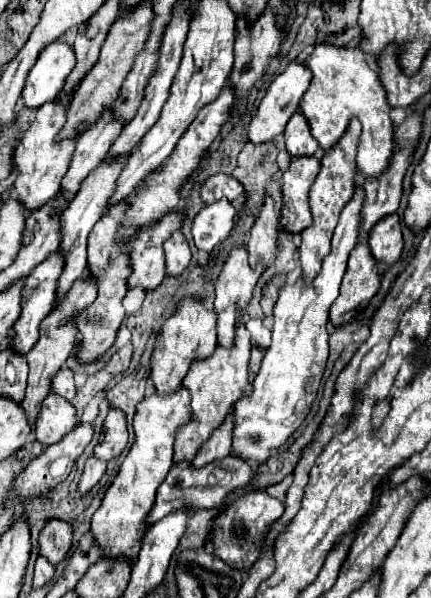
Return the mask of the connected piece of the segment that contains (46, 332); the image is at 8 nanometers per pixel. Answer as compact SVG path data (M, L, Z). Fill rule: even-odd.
M86 272L82 278L78 278L72 288L60 296L60 302L56 306L56 310L52 310L52 314L48 314L48 318L44 320L44 326L40 326L40 340L36 342L36 346L26 354L28 358L28 364L30 364L30 376L28 376L28 388L26 388L26 396L24 396L24 408L28 410L28 416L32 420L36 420L36 414L40 410L40 402L48 396L50 392L50 384L52 384L52 378L56 376L56 372L62 368L62 364L66 362L66 358L70 356L70 352L74 350L76 346L76 334L78 334L78 328L76 328L76 322L74 318L84 310L88 308L94 300L96 300L96 294L98 294L98 286L96 282L92 282L92 274Z

